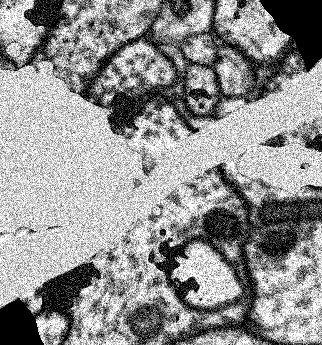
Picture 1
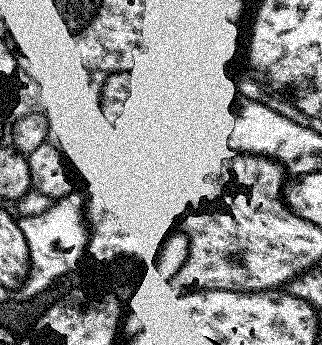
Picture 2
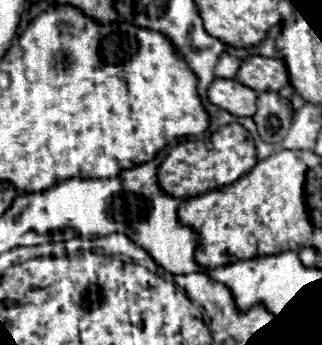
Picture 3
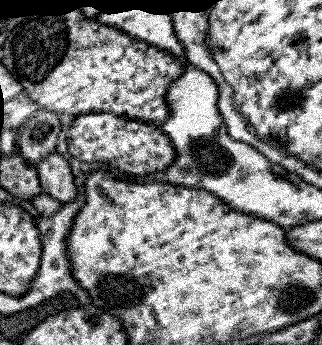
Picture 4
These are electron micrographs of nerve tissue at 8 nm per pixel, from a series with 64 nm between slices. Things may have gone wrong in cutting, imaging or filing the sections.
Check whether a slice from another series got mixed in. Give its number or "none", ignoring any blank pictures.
none

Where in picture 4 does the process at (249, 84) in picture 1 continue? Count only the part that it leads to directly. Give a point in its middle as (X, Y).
(14, 174)

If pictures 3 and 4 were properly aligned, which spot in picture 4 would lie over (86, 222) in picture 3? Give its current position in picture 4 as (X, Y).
(254, 165)

